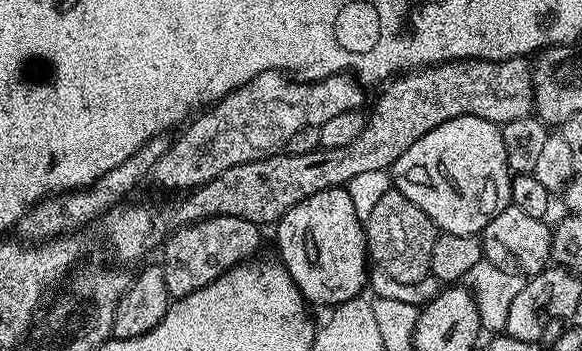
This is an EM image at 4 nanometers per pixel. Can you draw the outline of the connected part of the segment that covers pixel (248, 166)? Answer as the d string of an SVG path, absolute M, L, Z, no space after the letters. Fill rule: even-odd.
M522 57L496 60L457 59L451 63L435 63L395 78L386 89L387 91L375 101L374 112L369 112L365 118L363 131L351 144L344 145L342 148L319 146L318 150L312 153L300 153L299 155L279 153L269 155L268 158L260 161L232 165L228 169L224 169L224 173L217 175L212 181L175 198L178 199L175 203L158 203L155 207L146 208L141 207L138 203L127 202L125 205L111 207L100 219L103 233L110 238L110 243L120 258L138 259L145 251L152 250L154 246L157 248L171 233L187 225L198 223L201 219L227 215L228 217L240 217L244 221L252 221L259 225L265 225L265 223L274 225L284 213L288 213L290 207L295 207L300 201L312 197L312 193L320 193L324 187L345 185L350 182L352 177L356 177L356 173L385 171L393 168L394 162L412 145L416 145L416 141L420 141L420 137L424 137L424 133L444 125L444 121L467 115L468 117L480 117L489 123L501 125L517 119L529 119L534 111L532 67Z

